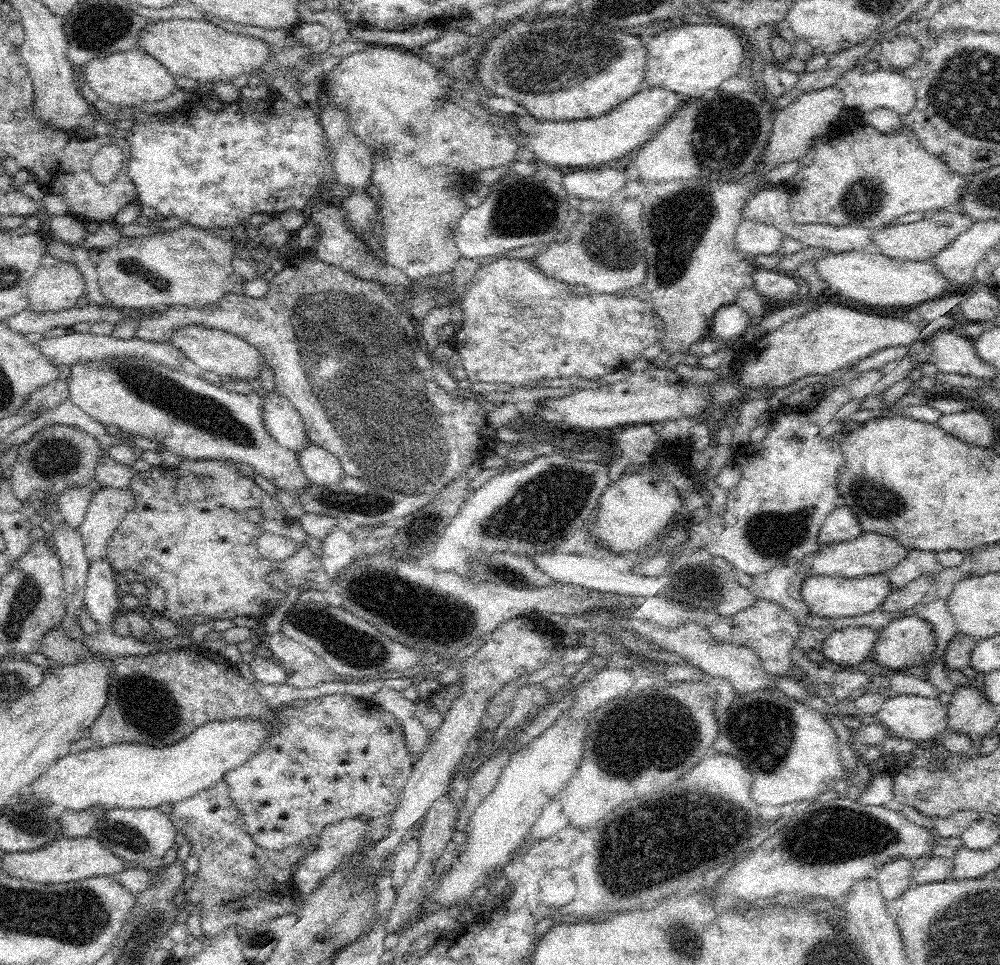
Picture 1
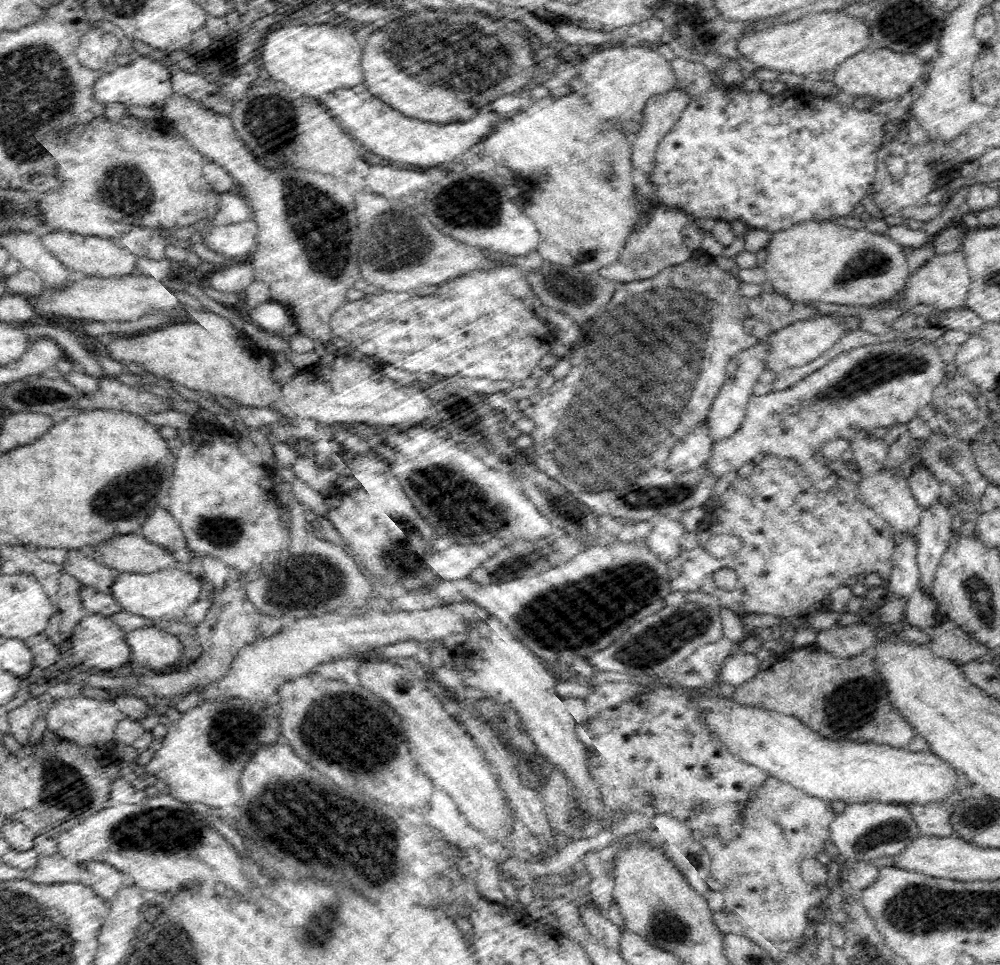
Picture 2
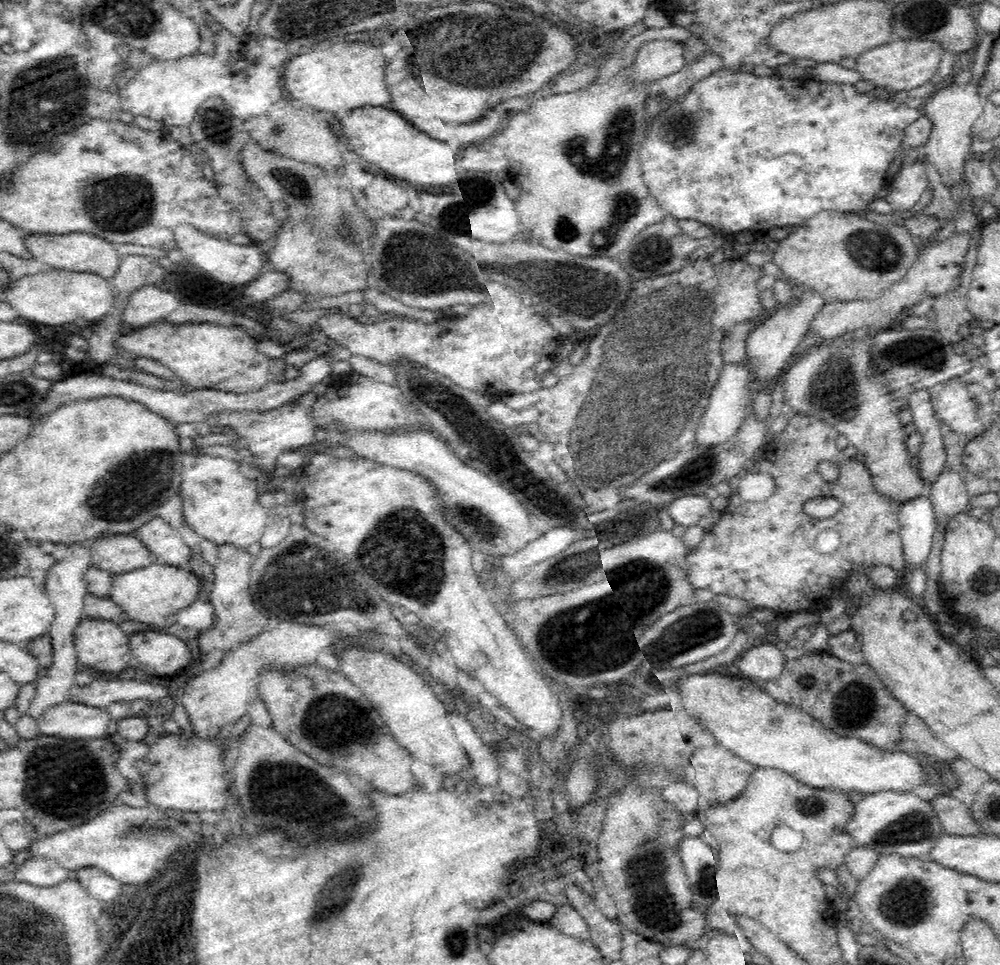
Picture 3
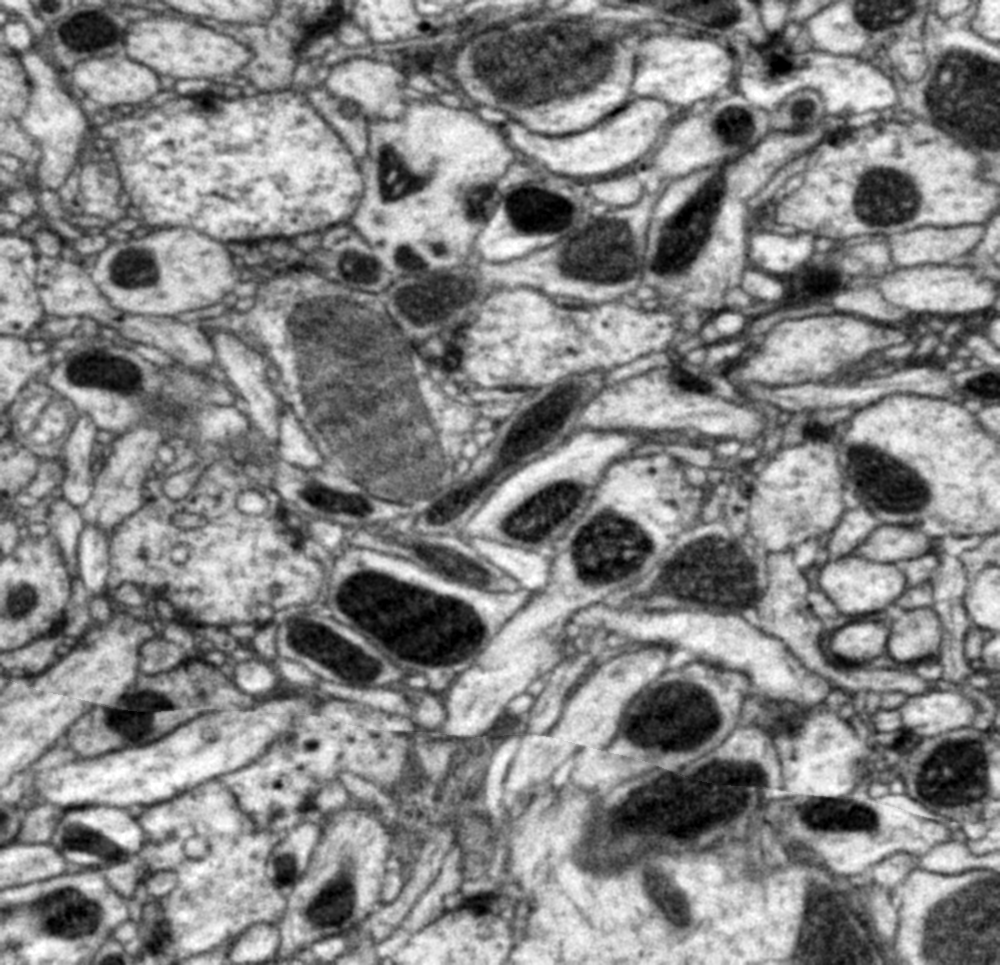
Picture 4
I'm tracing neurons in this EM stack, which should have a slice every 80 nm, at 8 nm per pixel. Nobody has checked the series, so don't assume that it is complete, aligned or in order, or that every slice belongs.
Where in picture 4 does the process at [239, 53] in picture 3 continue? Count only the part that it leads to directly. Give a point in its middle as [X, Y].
[767, 75]

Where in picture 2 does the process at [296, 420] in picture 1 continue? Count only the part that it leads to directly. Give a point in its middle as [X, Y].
[727, 414]

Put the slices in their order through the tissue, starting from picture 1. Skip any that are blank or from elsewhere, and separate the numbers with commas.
1, 2, 4, 3

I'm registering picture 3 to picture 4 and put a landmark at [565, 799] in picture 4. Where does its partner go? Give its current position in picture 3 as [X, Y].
[427, 812]

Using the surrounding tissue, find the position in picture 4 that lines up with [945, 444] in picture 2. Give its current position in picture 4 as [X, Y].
[56, 456]

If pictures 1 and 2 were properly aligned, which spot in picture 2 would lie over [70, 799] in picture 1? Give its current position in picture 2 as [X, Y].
[930, 799]

